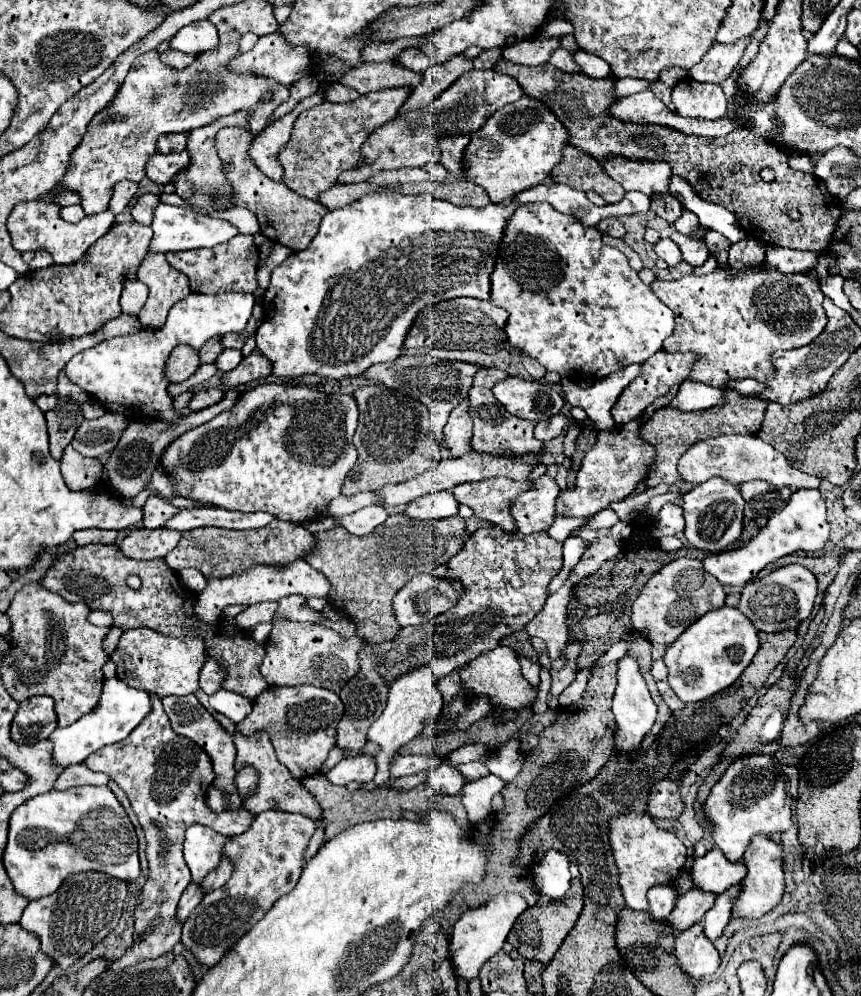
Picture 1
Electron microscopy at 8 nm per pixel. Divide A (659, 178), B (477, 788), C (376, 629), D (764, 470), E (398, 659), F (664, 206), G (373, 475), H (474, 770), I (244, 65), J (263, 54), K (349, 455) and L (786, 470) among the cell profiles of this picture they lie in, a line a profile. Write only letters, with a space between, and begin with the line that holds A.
A
B
C
D L
E
F
G
H
I J
K

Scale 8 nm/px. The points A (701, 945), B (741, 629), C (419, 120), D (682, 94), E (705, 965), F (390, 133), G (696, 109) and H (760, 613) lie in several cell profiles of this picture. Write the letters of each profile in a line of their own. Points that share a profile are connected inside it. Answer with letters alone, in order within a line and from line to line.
A E
B
C F
D G
H

